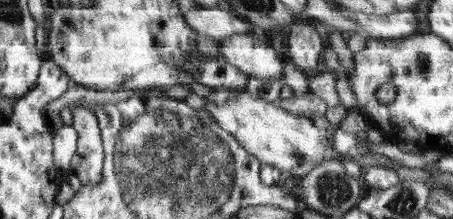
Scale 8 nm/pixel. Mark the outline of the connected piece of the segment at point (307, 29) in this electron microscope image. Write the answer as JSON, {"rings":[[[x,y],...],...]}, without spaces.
{"rings":[[[308,22],[294,23],[288,27],[288,35],[291,61],[308,74],[323,71],[321,54],[326,40],[320,28]]]}

